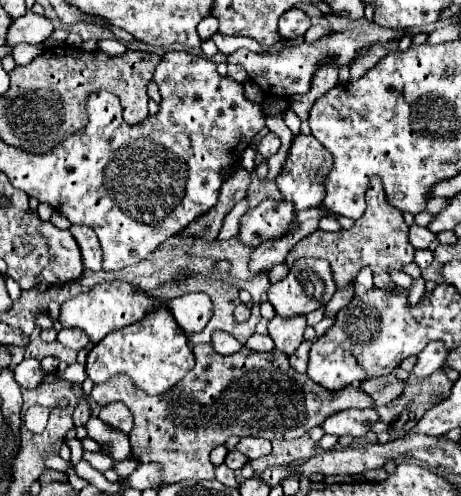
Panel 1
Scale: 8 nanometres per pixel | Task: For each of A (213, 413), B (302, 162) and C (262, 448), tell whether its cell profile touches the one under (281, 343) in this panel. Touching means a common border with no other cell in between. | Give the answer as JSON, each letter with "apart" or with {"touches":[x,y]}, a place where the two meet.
{"A":{"touches":[282,351]},"B":"apart","C":"apart"}

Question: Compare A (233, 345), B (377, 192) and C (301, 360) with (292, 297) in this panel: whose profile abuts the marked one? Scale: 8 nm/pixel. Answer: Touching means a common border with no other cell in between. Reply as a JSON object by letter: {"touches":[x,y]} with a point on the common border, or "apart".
{"A":"apart","B":{"touches":[319,258]},"C":"apart"}

